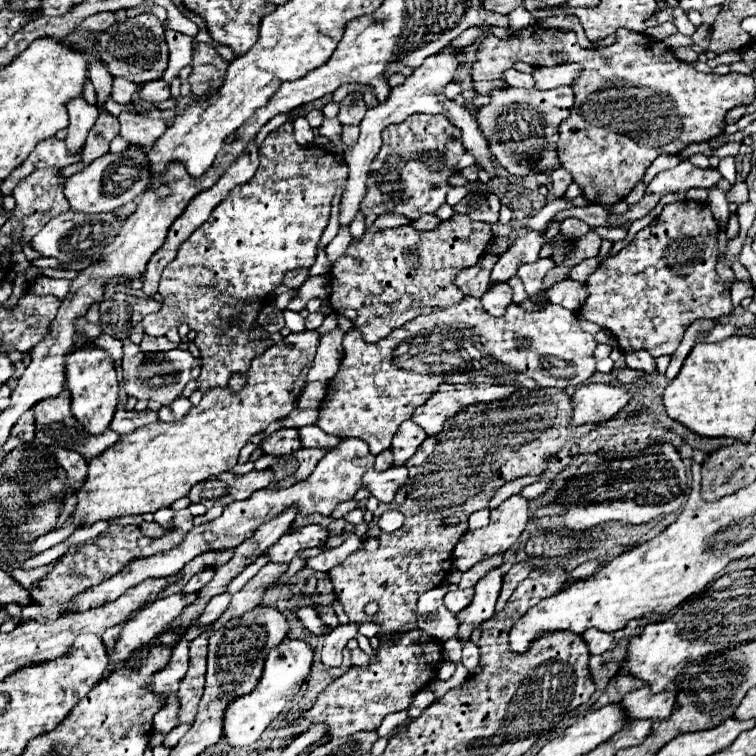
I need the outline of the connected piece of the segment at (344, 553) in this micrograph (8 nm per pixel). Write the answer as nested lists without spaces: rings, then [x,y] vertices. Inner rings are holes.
[[[350,536],[342,546],[324,550],[324,552],[320,552],[318,556],[308,558],[308,560],[306,560],[306,566],[310,566],[312,570],[328,572],[328,570],[332,570],[336,564],[342,564],[352,552],[356,552],[356,550],[360,548],[360,544],[362,544],[362,540],[360,540],[358,536]]]

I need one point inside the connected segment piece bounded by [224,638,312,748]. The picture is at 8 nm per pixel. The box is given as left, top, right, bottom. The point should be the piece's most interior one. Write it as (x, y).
(246, 718)

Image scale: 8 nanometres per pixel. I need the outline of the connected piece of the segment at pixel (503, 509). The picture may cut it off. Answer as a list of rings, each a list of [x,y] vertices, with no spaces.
[[[510,496],[508,500],[504,500],[498,508],[494,508],[490,512],[490,524],[480,528],[480,530],[474,530],[474,532],[466,532],[460,542],[456,544],[454,548],[454,558],[456,558],[456,568],[466,572],[468,568],[472,568],[472,564],[484,560],[484,558],[490,558],[494,554],[500,554],[500,552],[506,552],[516,540],[518,536],[522,534],[526,522],[530,518],[530,512],[528,512],[528,500],[522,498],[522,496]]]

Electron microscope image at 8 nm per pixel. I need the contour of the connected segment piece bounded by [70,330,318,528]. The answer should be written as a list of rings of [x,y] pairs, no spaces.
[[[312,330],[288,334],[282,342],[252,360],[248,382],[240,392],[234,394],[226,392],[226,388],[218,388],[218,394],[206,394],[182,422],[156,422],[138,428],[122,436],[102,454],[90,458],[86,480],[82,488],[76,490],[78,502],[70,520],[80,518],[80,528],[90,528],[98,520],[156,512],[188,496],[196,482],[232,470],[248,438],[264,432],[270,422],[288,416],[294,408],[302,388],[298,376],[306,362],[314,360],[314,336],[318,336],[318,332]]]

